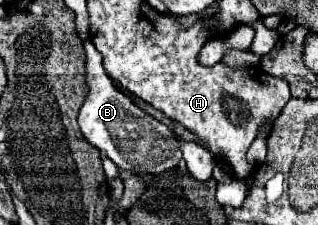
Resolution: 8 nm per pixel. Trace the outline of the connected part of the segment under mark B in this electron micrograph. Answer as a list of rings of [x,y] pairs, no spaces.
[[[84,41],[86,49],[86,81],[90,85],[90,93],[80,109],[78,125],[82,135],[90,145],[94,145],[102,155],[112,159],[120,169],[134,171],[138,175],[148,173],[166,173],[178,167],[178,161],[182,159],[182,151],[178,149],[176,135],[144,113],[140,107],[136,107],[118,87],[116,83],[106,75],[102,65],[102,55],[94,49],[92,41]]]

